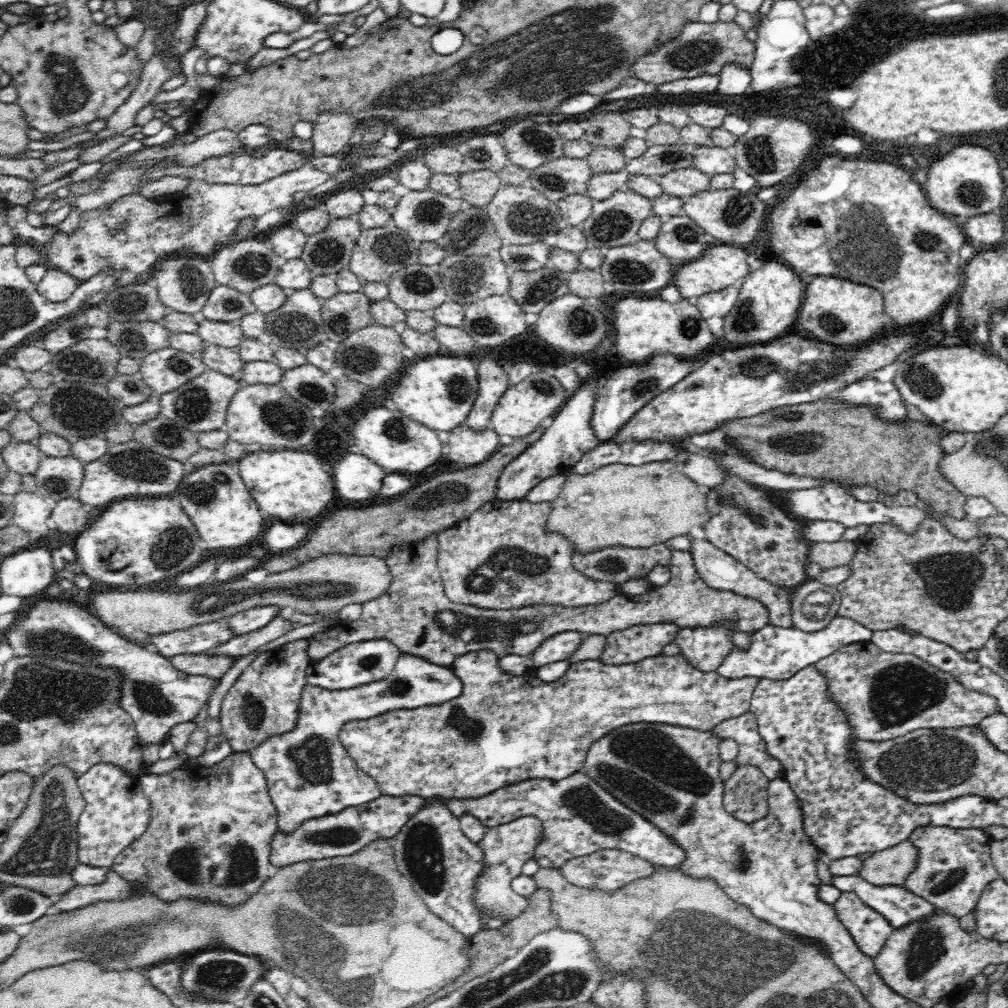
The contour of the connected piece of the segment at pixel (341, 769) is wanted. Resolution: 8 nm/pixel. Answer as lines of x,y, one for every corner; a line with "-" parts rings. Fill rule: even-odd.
406,653
400,654
395,668
385,679
367,685
342,690
307,685
301,692
295,728
288,734
268,738
250,752
252,762
265,774
280,831
291,833
311,818
336,814
383,795
374,778
358,768
340,743
346,722
372,718
396,709
439,705
460,696
463,687
463,677
450,667

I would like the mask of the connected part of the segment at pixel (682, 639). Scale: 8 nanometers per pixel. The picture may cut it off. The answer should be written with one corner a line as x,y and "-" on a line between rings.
712,623
710,626
679,628
673,642
691,666
702,672
714,672
734,648
730,637
734,633
722,623

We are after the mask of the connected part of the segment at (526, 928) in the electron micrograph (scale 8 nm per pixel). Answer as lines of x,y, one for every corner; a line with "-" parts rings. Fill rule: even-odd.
536,889
529,898
526,910
511,921
502,924
498,929
482,929
478,934
472,937
471,946
469,948
469,955
474,956
472,962
472,970
466,974
470,978
488,974
496,966
500,965
506,960
506,951
509,949
518,949
527,946
536,936
548,932
558,926
559,918
551,909
551,892
548,889
-
480,972
480,974
476,974

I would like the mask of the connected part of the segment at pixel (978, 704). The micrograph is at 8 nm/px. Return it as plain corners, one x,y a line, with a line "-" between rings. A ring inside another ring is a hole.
871,641
842,646
814,665
826,677
832,701
844,711
859,740
882,742
919,729
978,726
986,716
1000,713
994,697
967,689
954,675
916,655
882,651

